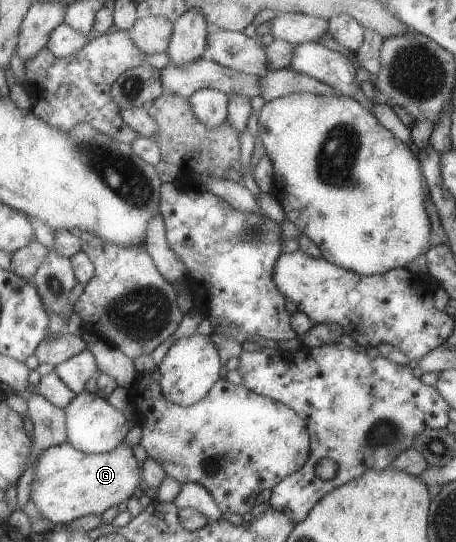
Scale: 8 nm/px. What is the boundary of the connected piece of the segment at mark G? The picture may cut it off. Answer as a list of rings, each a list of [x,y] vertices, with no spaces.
[[[68,442],[44,450],[35,481],[30,485],[30,498],[44,518],[64,525],[86,515],[102,516],[109,508],[128,500],[141,484],[138,460],[126,443],[120,443],[112,452],[95,455],[86,454]]]

